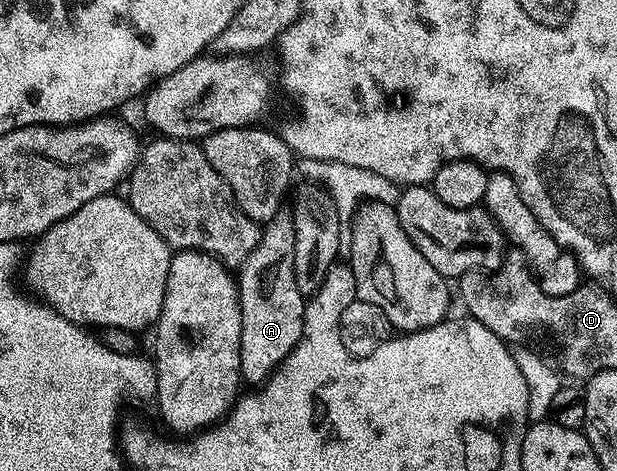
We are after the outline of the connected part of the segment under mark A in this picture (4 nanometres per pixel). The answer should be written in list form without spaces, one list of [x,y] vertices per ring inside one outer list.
[[[281,210],[262,225],[259,245],[238,269],[237,287],[241,310],[241,370],[242,383],[263,386],[290,352],[299,345],[303,329],[305,297],[297,286],[293,254],[295,227],[290,211]]]

